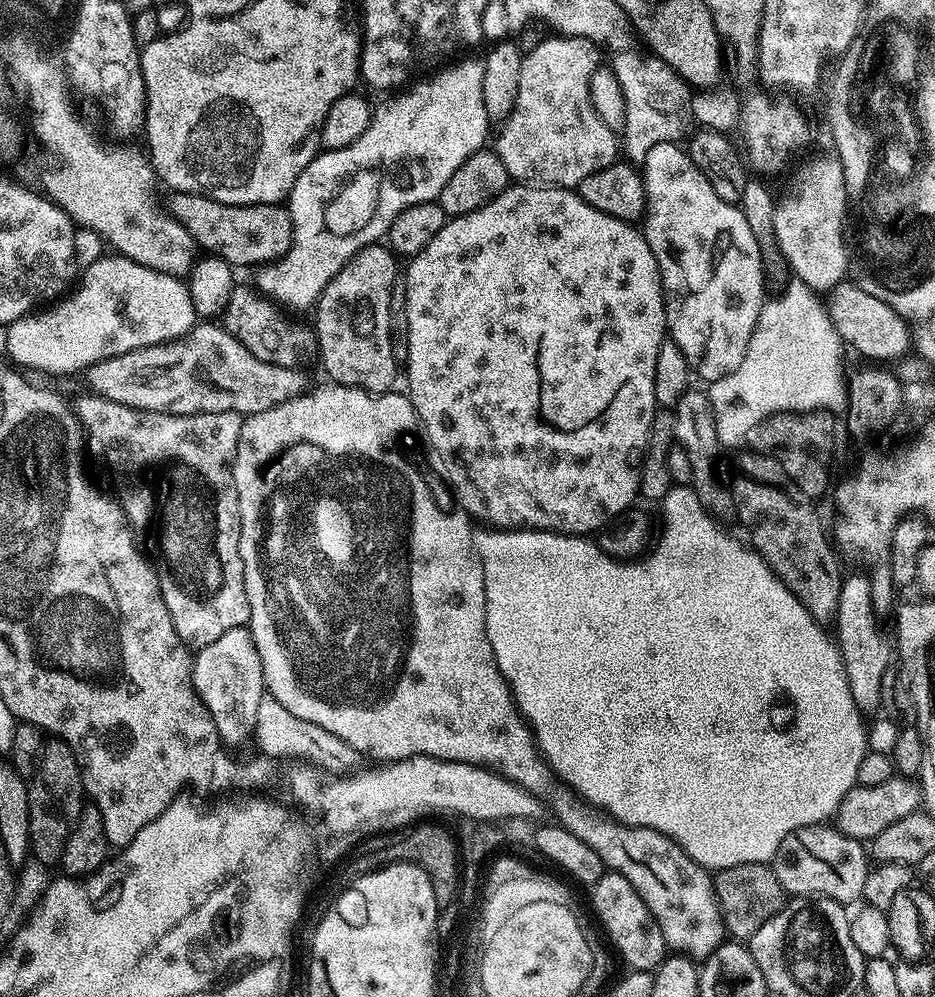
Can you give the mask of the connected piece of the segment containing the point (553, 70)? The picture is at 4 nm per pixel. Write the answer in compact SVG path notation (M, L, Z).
M559 34L549 35L538 46L534 46L534 50L523 53L524 61L522 62L522 70L518 74L518 92L516 105L514 110L504 117L499 125L500 133L496 136L496 144L494 151L498 154L498 158L502 158L502 166L506 166L509 177L513 181L521 184L530 184L541 188L571 188L579 189L581 182L586 178L590 178L590 174L598 174L598 170L602 170L606 166L617 163L618 160L618 136L612 133L612 128L596 113L596 108L592 105L594 93L590 90L591 76L594 74L600 60L601 49L593 40L588 40L584 36L561 36Z

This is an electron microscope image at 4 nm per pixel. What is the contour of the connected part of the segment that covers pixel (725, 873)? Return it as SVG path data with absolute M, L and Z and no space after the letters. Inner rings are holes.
M743 864L719 869L712 881L712 891L720 908L720 917L724 920L725 933L740 942L751 941L753 934L762 930L762 926L784 909L786 903L784 887L768 864Z

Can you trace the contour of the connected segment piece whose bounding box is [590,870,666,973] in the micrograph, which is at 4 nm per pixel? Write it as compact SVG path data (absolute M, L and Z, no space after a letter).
M608 870L602 878L598 878L596 884L591 885L590 892L592 908L596 911L605 934L612 939L612 944L620 951L621 958L629 964L627 967L638 972L651 973L655 970L664 960L666 945L654 914L650 914L638 890L634 890L634 886L630 886L630 882L622 878L622 874Z

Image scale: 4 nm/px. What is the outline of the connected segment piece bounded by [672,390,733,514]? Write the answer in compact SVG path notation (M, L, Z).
M689 390L684 392L682 398L678 398L674 415L676 415L676 421L672 424L672 432L676 435L675 443L686 450L690 460L692 467L691 487L710 512L714 514L731 513L733 511L731 491L725 485L723 488L719 478L716 477L716 455L720 452L722 434L714 422L714 410L707 391Z

